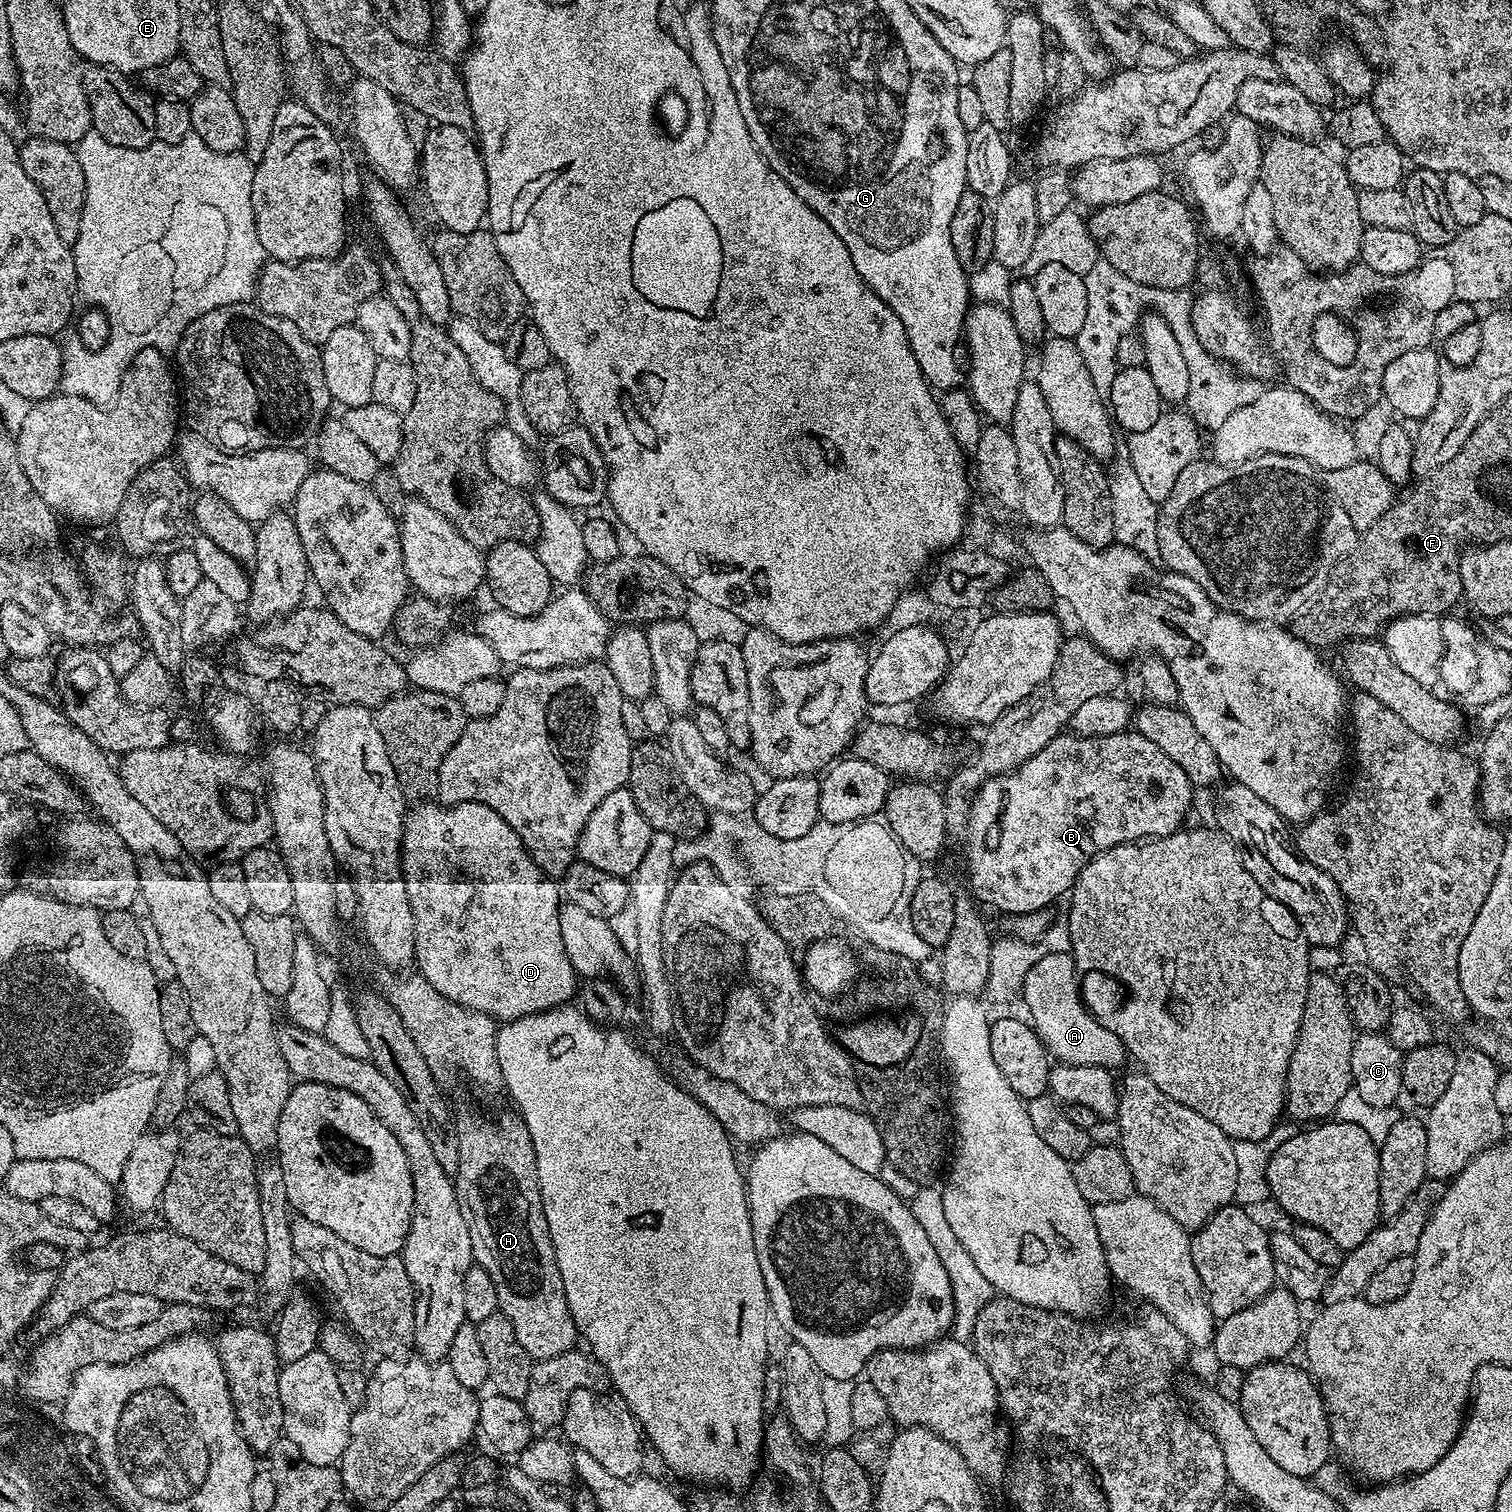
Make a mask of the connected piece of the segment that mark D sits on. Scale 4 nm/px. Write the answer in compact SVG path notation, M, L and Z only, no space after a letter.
M420 802L417 808L409 807L407 809L404 818L404 837L402 838L402 850L400 851L400 865L404 871L404 881L406 882L406 894L410 894L410 910L414 910L414 946L416 947L416 962L415 967L418 969L419 975L426 978L426 982L430 982L430 986L434 986L434 990L438 990L438 994L442 994L450 1002L455 1004L461 1004L464 1008L470 1010L478 1010L482 1014L491 1016L493 1020L497 1022L507 1022L510 1020L517 1020L523 1016L529 1016L530 1014L538 1014L539 1012L545 1012L551 1008L558 1008L569 1003L568 1000L577 995L578 992L578 973L576 967L570 962L570 958L566 954L564 949L564 943L560 937L560 909L562 907L562 888L559 883L551 876L545 876L537 864L532 860L532 855L524 849L524 843L522 838L518 838L518 834L513 830L511 826L506 822L506 818L502 818L494 810L490 810L490 806L486 806L482 802L462 802L461 804L449 804L447 806L433 802Z

